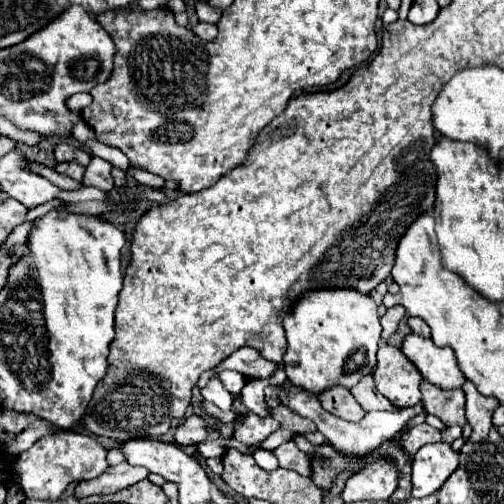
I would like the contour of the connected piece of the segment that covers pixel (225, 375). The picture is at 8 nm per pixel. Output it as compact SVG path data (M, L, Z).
M227 370L227 372L221 372L219 378L221 378L223 386L225 386L231 394L239 394L241 388L245 386L245 378L243 378L239 372L231 372L231 370Z

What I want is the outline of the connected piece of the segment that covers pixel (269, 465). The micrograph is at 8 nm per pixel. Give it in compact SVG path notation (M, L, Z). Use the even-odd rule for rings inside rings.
M257 448L257 450L255 450L255 454L253 454L253 458L255 458L255 460L259 462L259 466L261 466L261 468L265 468L265 470L275 470L275 468L279 468L277 458L275 458L269 450Z

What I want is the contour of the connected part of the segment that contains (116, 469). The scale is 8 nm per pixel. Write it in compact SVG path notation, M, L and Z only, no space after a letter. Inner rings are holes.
M127 462L119 466L109 466L105 474L93 478L93 480L81 480L75 484L75 498L87 498L93 494L113 494L117 490L123 490L125 486L131 486L139 480L145 480L149 476L149 470L129 466Z

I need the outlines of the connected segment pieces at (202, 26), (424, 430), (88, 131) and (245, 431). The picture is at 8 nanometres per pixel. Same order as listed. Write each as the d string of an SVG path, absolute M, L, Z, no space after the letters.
M199 22L199 24L193 28L193 32L195 32L199 38L207 40L207 42L211 42L211 40L215 40L215 38L217 38L217 26L215 26L215 24Z
M419 424L419 426L413 426L411 430L403 432L401 434L401 444L405 446L405 450L413 456L423 444L429 444L429 442L439 442L441 440L441 434L439 430L431 428L429 424Z
M83 120L75 124L72 136L82 144L91 140L97 141L94 130Z
M237 410L237 414L241 414L241 412L247 412L247 418L243 420L243 424L235 426L235 432L233 432L233 436L239 442L255 446L255 444L263 442L271 432L277 430L277 420L273 420L271 416L259 418L253 412L249 412L249 410Z

